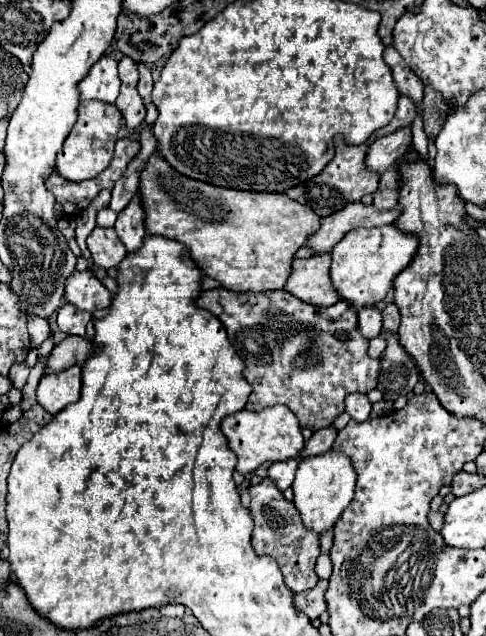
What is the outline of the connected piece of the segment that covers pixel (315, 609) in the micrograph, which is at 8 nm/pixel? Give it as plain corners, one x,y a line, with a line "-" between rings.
318,580
318,584
304,592
304,594
296,594
294,602
296,602
296,610
304,612
310,620
318,618
324,610
326,610
326,600
324,600
324,592
328,588
328,580

